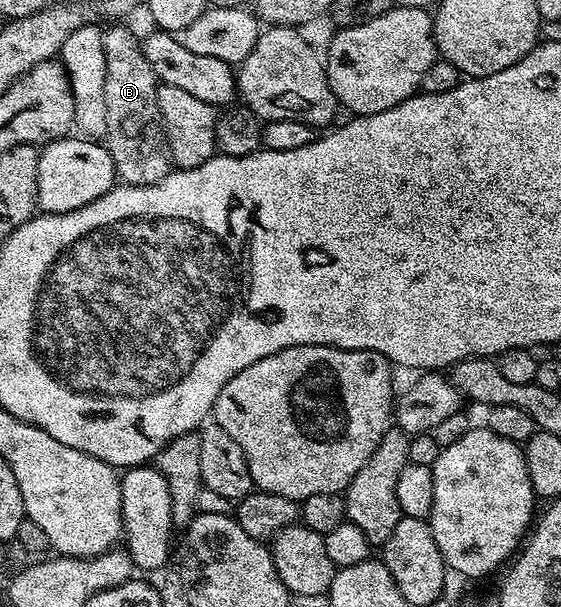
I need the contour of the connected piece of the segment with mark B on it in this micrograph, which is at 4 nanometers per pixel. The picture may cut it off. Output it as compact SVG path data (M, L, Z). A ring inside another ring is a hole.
M124 25L103 28L102 49L106 53L106 135L102 142L116 163L116 174L130 185L162 181L173 170L168 144L158 126L156 88L158 80L146 61L141 40Z

